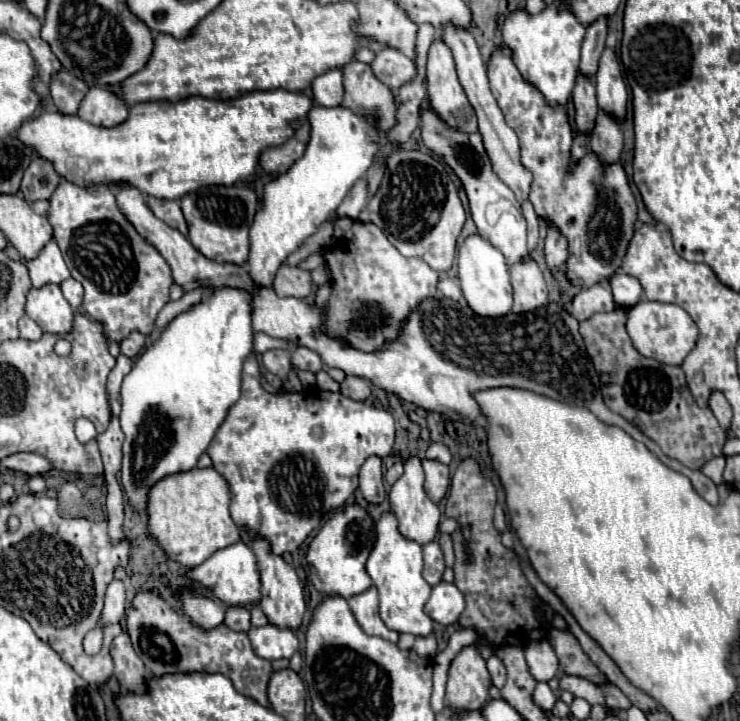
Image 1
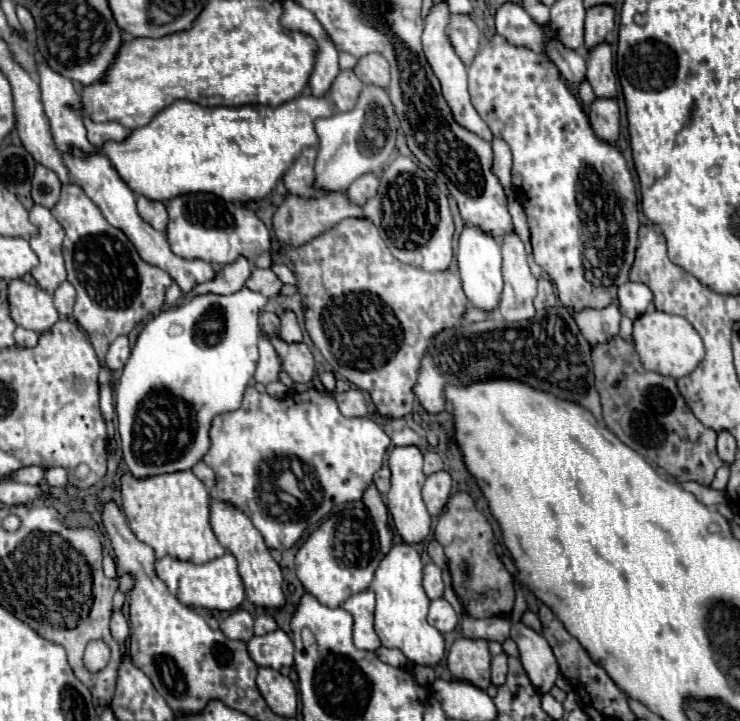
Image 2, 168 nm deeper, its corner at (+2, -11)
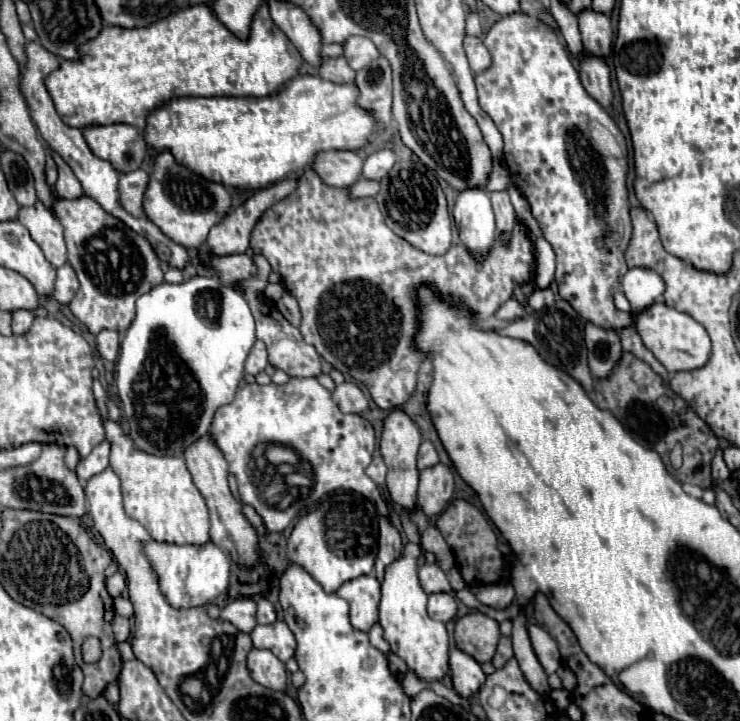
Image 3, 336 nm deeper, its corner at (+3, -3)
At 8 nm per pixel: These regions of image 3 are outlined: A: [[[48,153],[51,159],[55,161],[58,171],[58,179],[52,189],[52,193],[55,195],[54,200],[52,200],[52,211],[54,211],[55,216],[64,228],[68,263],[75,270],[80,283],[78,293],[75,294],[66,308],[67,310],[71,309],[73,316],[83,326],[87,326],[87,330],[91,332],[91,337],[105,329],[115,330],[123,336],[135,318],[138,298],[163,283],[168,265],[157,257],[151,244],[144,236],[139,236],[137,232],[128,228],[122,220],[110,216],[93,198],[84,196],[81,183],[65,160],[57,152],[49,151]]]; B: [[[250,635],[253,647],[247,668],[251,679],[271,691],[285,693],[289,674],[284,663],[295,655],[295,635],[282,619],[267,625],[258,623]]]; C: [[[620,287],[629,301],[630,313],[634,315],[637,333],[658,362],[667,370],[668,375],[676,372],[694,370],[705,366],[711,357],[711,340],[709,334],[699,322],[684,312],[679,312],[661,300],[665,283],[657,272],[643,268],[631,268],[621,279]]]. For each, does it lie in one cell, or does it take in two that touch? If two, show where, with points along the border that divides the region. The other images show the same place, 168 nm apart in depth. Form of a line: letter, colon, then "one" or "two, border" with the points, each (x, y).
A: two, border (53, 187), (55, 193), (60, 197), (74, 198), (83, 195)
B: two, border (253, 647), (269, 650), (283, 663)
C: two, border (660, 300), (654, 301), (634, 315)

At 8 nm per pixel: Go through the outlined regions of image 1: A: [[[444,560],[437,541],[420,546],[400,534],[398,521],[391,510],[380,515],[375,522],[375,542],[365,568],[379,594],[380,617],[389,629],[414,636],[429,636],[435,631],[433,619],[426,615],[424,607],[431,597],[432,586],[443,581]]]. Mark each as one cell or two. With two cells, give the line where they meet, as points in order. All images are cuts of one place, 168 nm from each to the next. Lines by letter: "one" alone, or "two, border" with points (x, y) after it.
A: two, border (423, 546), (421, 574), (431, 586)

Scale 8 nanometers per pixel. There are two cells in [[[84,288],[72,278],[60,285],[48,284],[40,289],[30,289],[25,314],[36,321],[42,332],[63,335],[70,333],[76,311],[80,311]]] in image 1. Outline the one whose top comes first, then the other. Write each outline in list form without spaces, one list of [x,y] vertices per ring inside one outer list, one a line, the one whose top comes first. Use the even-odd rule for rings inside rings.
[[[70,276],[69,279],[62,281],[59,287],[72,309],[80,311],[84,298],[84,288],[81,283]]]
[[[58,285],[33,288],[27,295],[25,314],[38,323],[42,332],[59,336],[70,333],[75,312]]]

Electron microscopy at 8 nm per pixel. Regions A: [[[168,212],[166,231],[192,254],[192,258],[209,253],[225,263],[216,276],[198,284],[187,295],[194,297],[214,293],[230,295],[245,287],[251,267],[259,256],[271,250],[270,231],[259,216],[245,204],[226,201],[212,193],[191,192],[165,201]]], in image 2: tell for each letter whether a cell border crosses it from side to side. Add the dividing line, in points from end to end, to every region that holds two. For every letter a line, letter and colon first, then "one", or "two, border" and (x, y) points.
A: two, border (225, 265), (232, 263), (240, 255), (243, 255), (252, 265)

